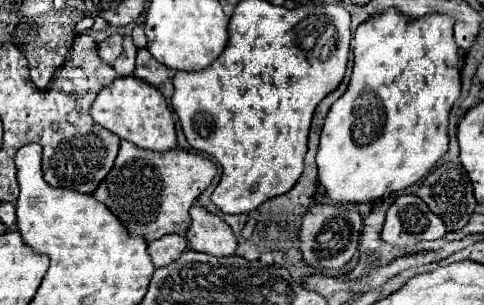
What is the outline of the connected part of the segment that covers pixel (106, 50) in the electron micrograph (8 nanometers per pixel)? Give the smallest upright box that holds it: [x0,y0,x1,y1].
[99,34,123,64]

